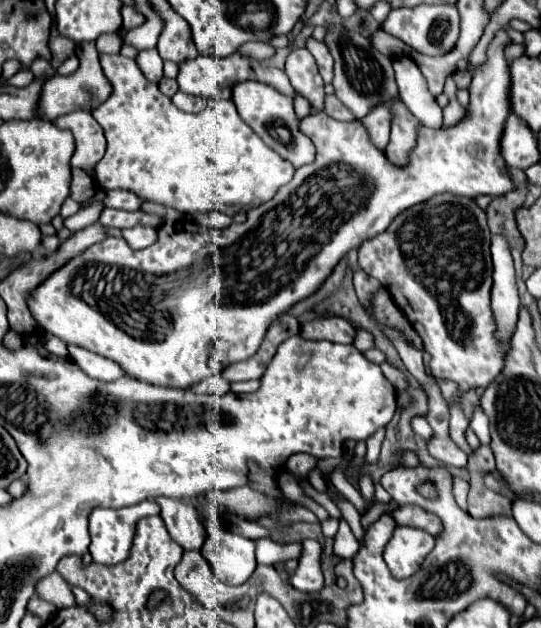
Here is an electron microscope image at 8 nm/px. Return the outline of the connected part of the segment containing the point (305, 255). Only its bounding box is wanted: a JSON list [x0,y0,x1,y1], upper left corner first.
[29,27,515,389]

